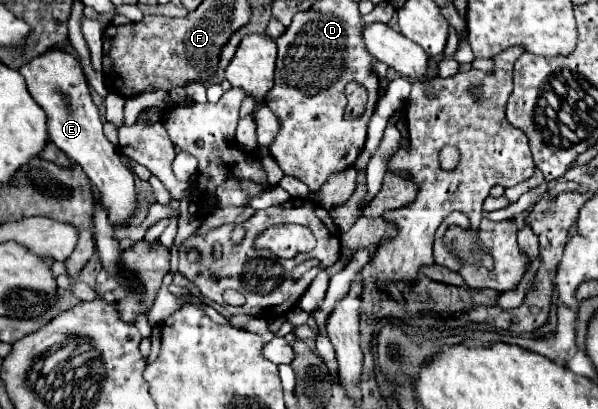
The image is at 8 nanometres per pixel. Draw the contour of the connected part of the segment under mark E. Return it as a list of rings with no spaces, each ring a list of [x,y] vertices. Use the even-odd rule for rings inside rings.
[[[54,50],[30,60],[18,72],[24,76],[30,96],[48,116],[50,142],[54,142],[88,176],[100,204],[108,212],[108,220],[114,226],[128,226],[130,218],[138,212],[134,174],[122,164],[118,148],[112,146],[102,132],[98,108],[92,104],[90,88],[82,68],[62,68],[62,52]],[[64,96],[70,98],[70,106],[64,102]]]

